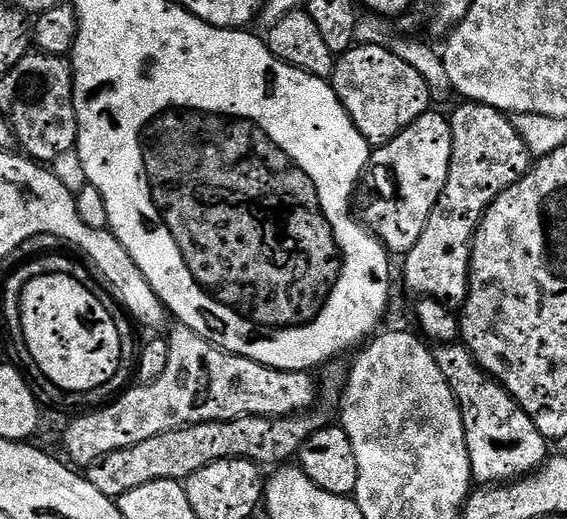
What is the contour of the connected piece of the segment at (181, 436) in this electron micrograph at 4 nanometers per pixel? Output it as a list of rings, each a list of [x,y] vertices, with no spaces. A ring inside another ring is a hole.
[[[330,387],[323,395],[321,392],[316,406],[309,413],[288,415],[285,419],[261,419],[255,415],[246,415],[242,419],[228,419],[225,423],[197,423],[191,427],[165,431],[123,451],[113,451],[100,457],[85,468],[84,475],[101,495],[117,500],[128,489],[136,489],[136,485],[148,485],[148,481],[185,481],[204,465],[221,459],[250,459],[259,465],[282,465],[297,456],[302,442],[308,436],[315,435],[331,422],[330,414],[333,411],[335,414],[339,399],[339,388]]]

